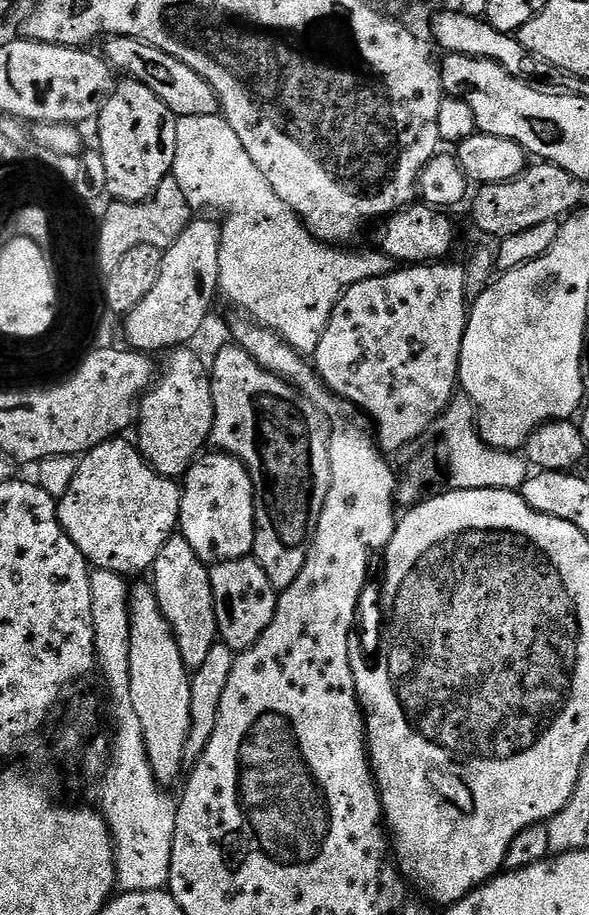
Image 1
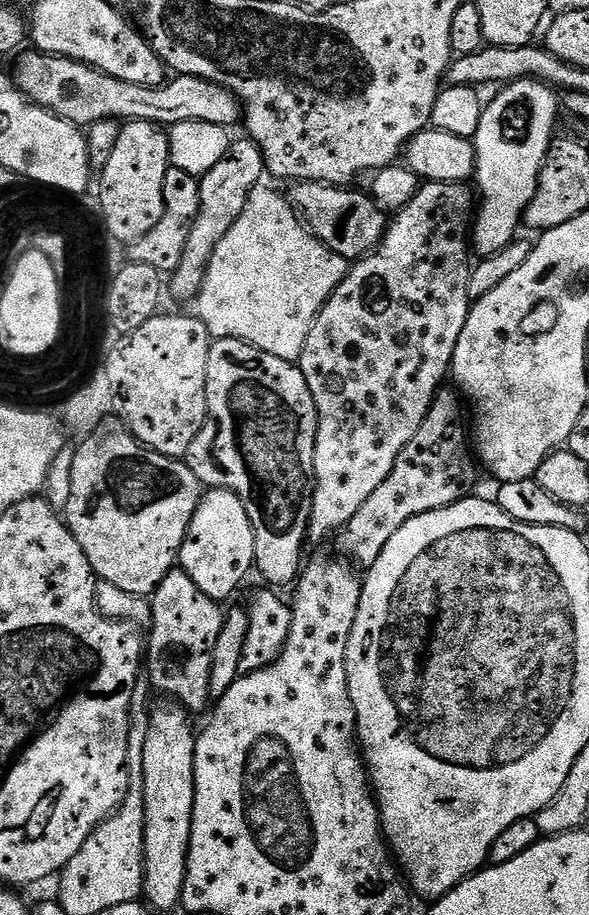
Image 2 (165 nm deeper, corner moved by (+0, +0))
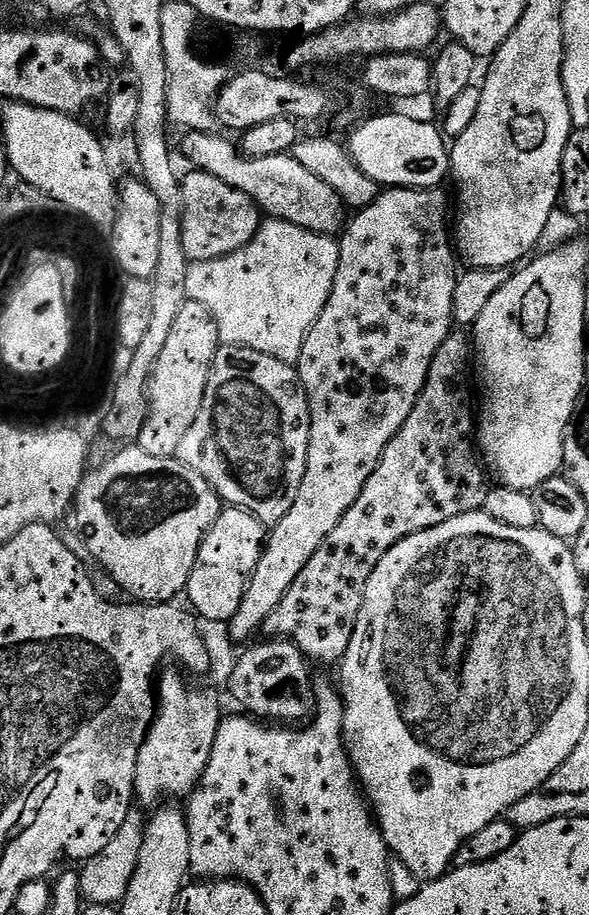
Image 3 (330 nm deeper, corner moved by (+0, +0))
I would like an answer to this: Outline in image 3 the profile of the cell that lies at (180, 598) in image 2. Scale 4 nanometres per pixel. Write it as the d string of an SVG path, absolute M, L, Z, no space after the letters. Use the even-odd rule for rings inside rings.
M179 667L167 668L159 673L154 688L156 717L142 742L142 750L138 750L138 766L134 774L134 796L144 810L163 805L167 796L191 797L206 774L210 750L214 750L214 738L218 738L222 719L220 696L214 689L195 688L188 684L189 677Z

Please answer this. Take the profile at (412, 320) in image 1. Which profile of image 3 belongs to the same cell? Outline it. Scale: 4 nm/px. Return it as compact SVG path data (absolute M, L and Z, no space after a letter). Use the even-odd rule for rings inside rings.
M389 188L381 191L375 202L359 209L353 215L356 217L353 220L351 217L347 221L346 231L339 237L340 265L338 266L338 274L334 274L334 290L330 290L330 298L326 302L322 314L318 314L318 322L314 322L314 326L306 334L306 342L302 346L302 354L298 361L300 381L308 396L308 405L312 411L312 441L308 451L306 474L302 482L302 490L298 490L298 498L294 502L294 506L290 506L290 514L286 514L286 518L279 520L267 533L264 553L262 558L258 558L258 566L254 566L254 574L246 586L246 594L242 594L242 603L239 604L238 611L234 613L234 618L229 620L226 625L229 638L234 643L240 644L239 646L247 645L253 639L251 636L263 629L266 618L270 614L274 614L278 602L282 602L282 598L286 598L286 590L290 590L290 586L294 586L294 578L298 578L298 574L302 574L302 570L306 570L306 562L310 562L310 558L314 558L318 546L322 546L322 542L326 542L330 530L334 530L334 526L338 526L338 522L342 522L346 510L350 510L350 506L354 506L354 502L358 502L358 494L362 494L370 474L374 474L386 446L402 430L406 418L410 418L410 410L414 410L416 400L420 397L420 391L428 377L430 362L434 358L438 346L442 346L442 342L446 342L446 338L454 331L452 299L458 275L458 267L456 268L458 256L454 251L453 241L450 239L448 200L442 193L440 188Z

